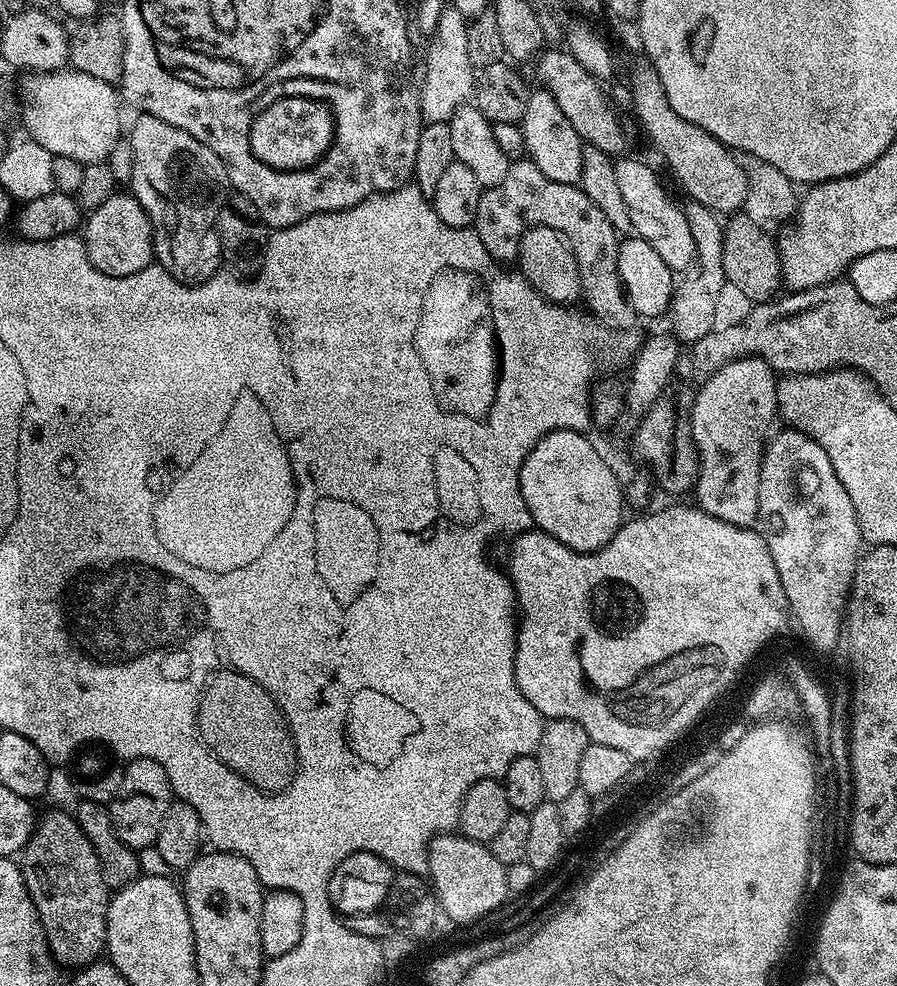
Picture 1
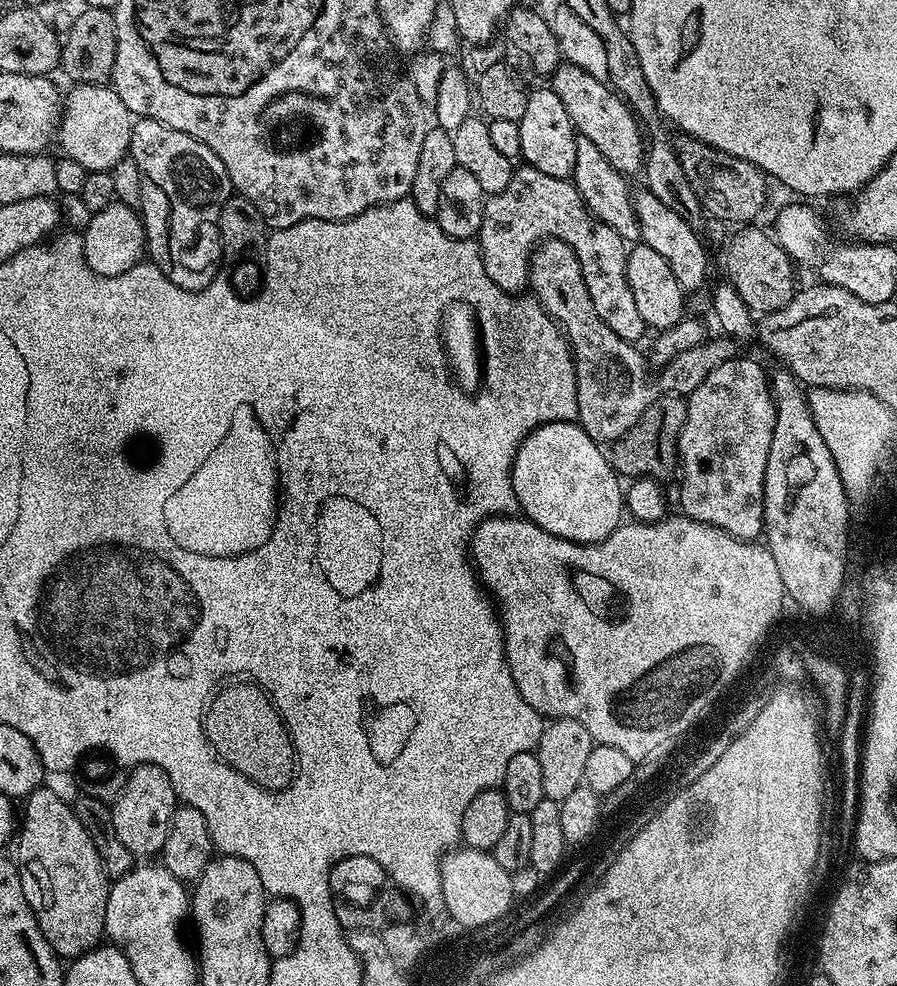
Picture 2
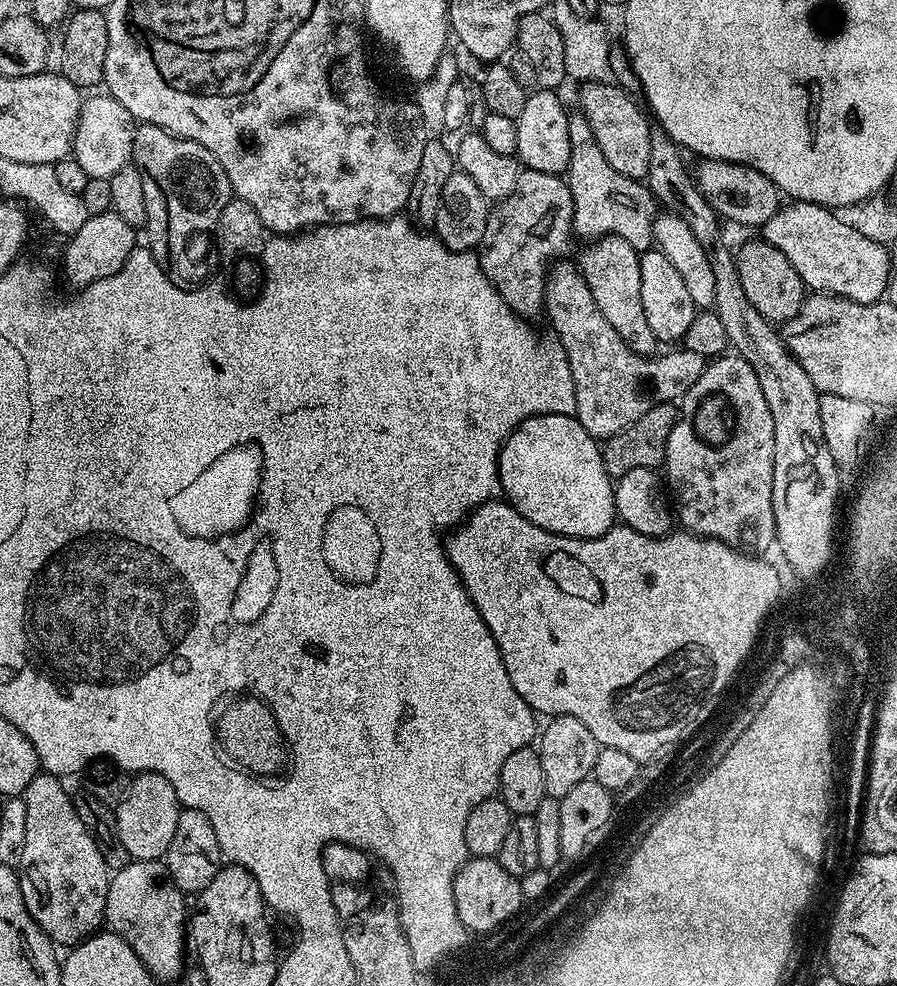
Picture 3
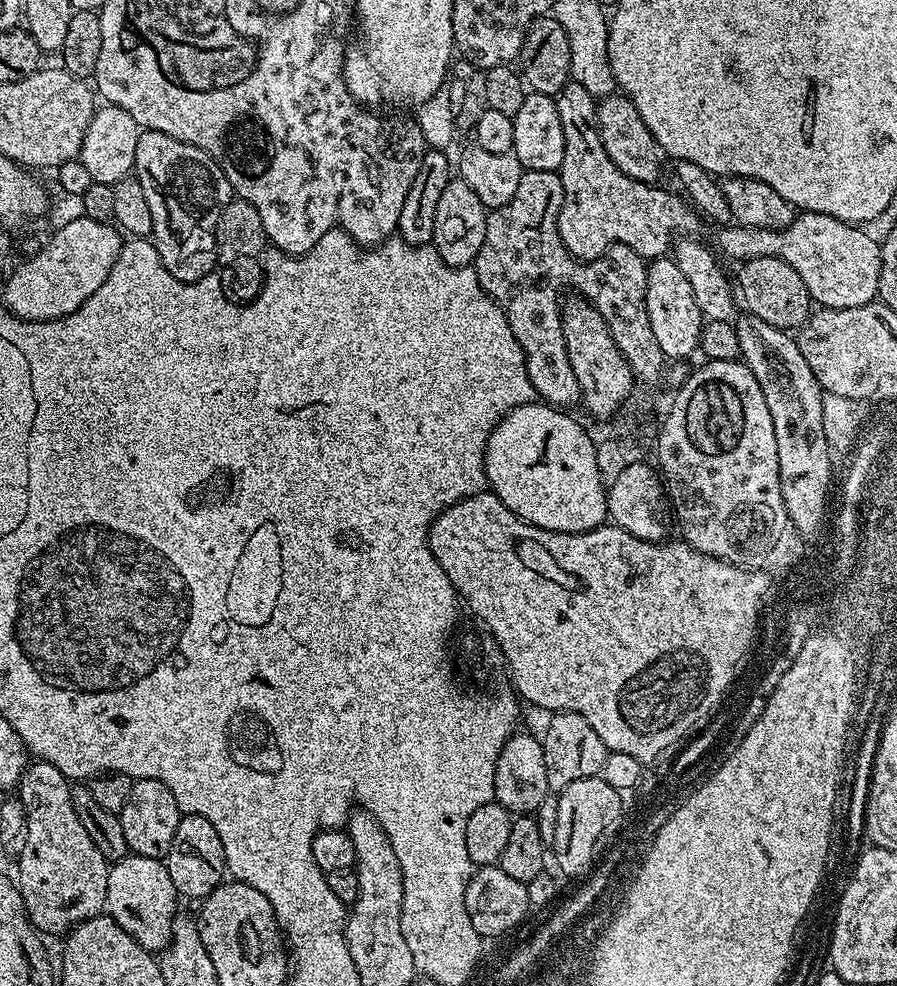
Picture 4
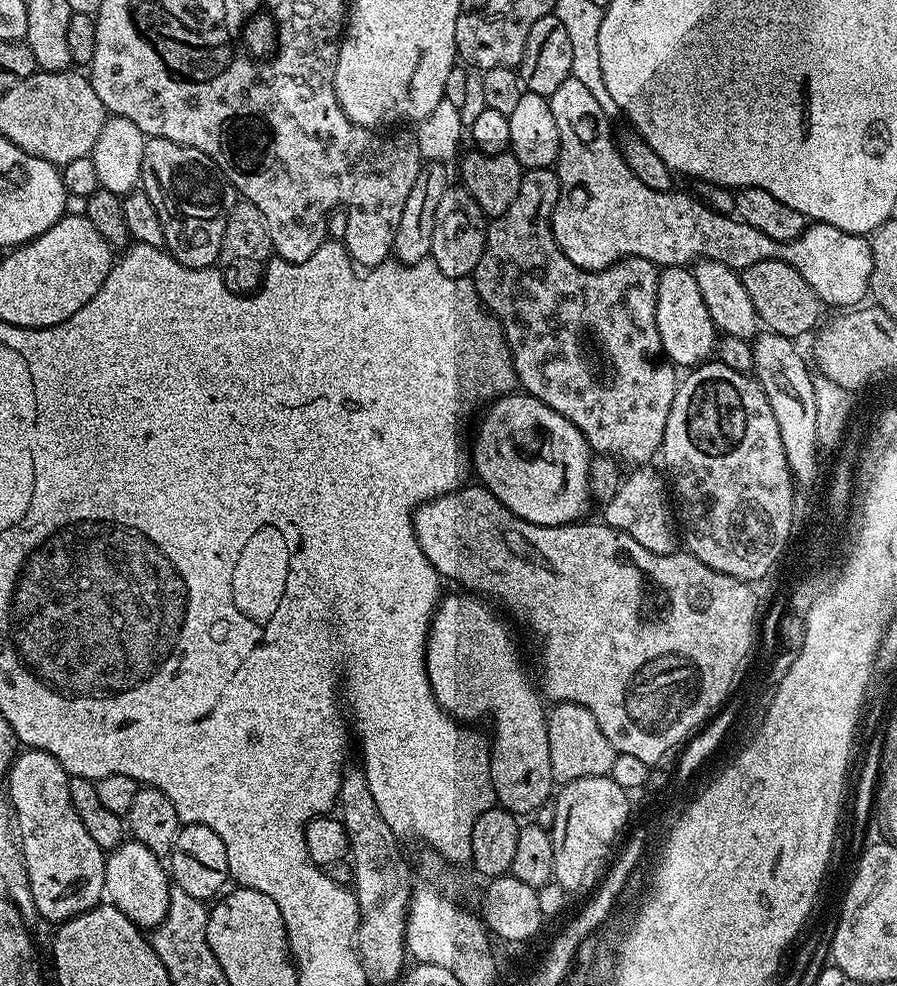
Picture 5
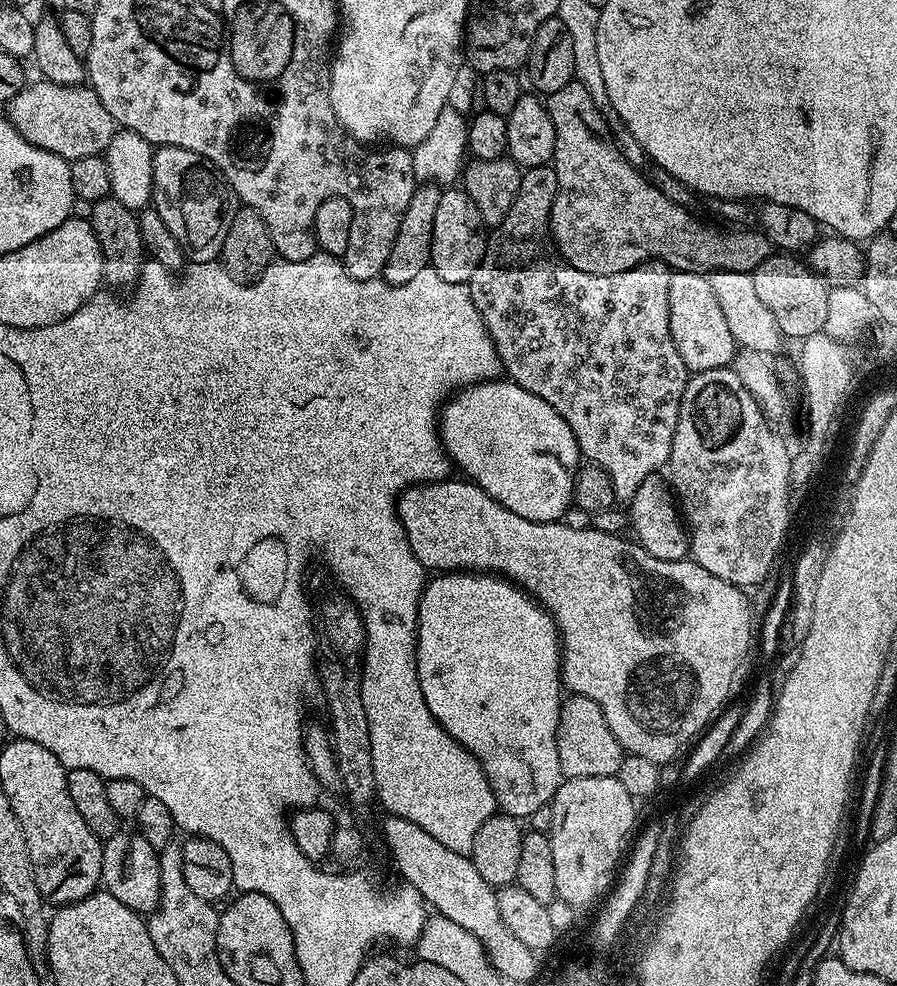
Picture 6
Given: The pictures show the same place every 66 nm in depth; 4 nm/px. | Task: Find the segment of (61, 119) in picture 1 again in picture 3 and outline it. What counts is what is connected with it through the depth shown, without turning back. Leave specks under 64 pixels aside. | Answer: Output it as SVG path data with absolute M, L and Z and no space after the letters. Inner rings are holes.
M101 94L83 101L80 108L79 124L73 138L74 158L82 170L93 180L110 180L118 170L130 163L132 159L132 133L134 121L132 115L113 96Z

